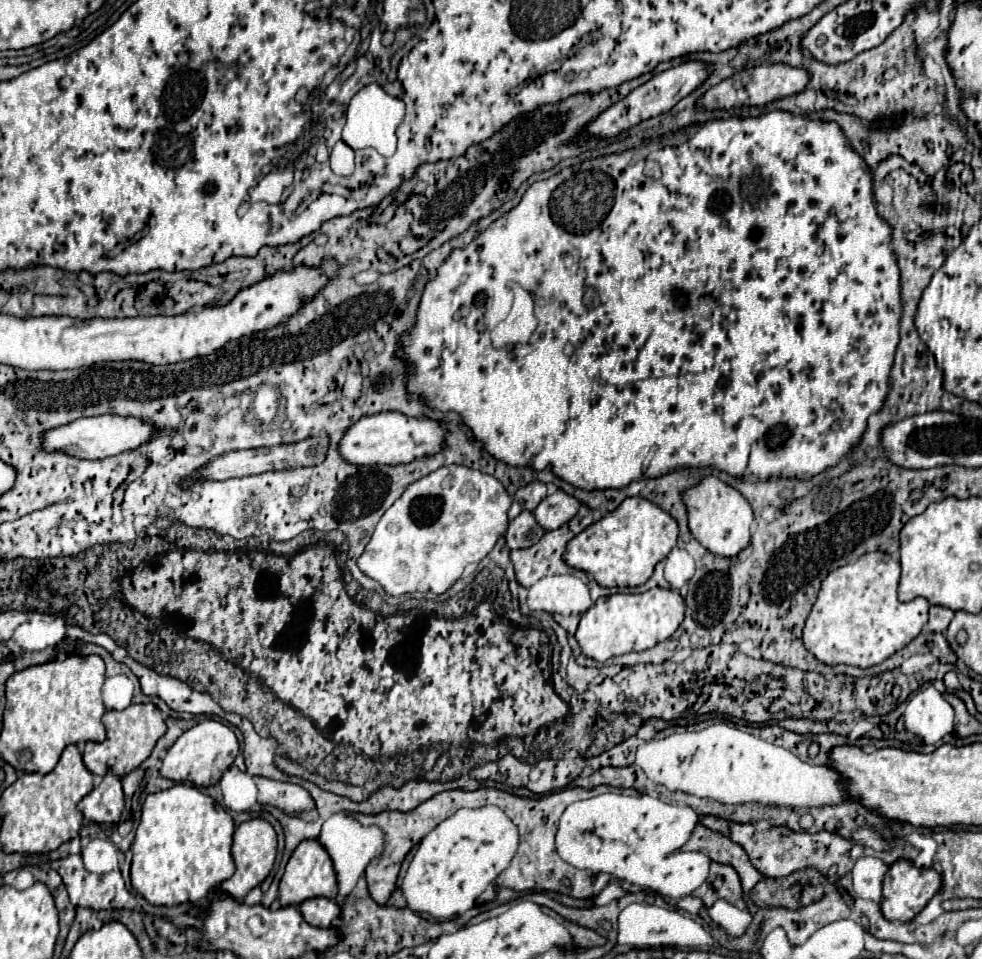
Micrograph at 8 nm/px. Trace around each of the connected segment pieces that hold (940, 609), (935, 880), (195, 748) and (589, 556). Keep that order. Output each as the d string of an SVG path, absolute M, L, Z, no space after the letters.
M932 606L930 608L930 618L928 618L928 628L932 632L944 632L952 620L954 612L944 606Z
M898 860L890 866L890 870L884 876L882 886L882 914L888 920L898 922L910 922L928 902L930 898L940 890L942 876L932 868L916 868L910 860Z
M202 720L188 732L184 732L162 760L160 774L174 782L192 782L196 786L218 784L222 774L232 766L238 754L238 740L234 732L218 720Z
M628 498L620 504L620 508L616 508L616 512L606 514L602 520L594 522L584 532L574 536L568 542L564 560L568 566L590 574L600 586L634 588L634 586L642 586L652 576L654 566L670 554L670 550L676 546L676 540L678 540L678 524L676 520L672 520L668 512L664 512L662 508L656 508L656 504L648 504L648 500Z

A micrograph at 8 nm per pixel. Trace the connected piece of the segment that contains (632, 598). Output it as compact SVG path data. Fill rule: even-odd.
M652 588L644 594L612 594L598 598L580 618L576 640L584 656L606 662L612 656L642 652L670 638L684 620L684 598L672 588Z

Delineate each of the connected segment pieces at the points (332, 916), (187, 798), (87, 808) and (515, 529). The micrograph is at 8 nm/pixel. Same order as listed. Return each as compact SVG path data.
M312 898L300 904L300 912L308 924L328 928L340 916L340 906L328 898Z
M176 784L164 792L146 796L142 806L140 824L132 842L132 886L154 906L178 906L186 902L204 900L212 888L220 886L234 874L234 860L230 856L234 834L234 820L230 814L214 802L214 798L202 794L190 784Z
M108 772L104 780L80 800L80 812L86 820L96 824L118 824L124 810L124 794L120 778Z
M522 512L516 520L510 522L504 536L510 550L520 550L520 548L534 546L544 536L544 528L536 524L532 512Z

